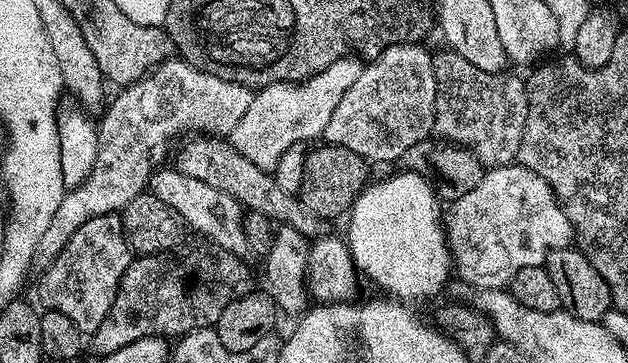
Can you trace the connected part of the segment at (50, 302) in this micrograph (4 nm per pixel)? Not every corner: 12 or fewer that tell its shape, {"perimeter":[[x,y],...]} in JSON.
{"perimeter":[[122,215],[89,218],[42,269],[40,305],[84,334],[129,270]]}

